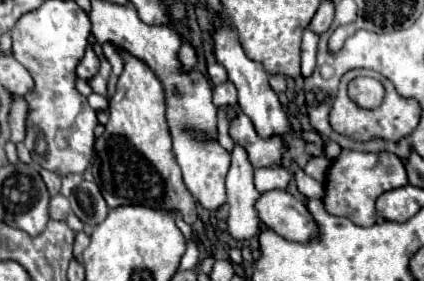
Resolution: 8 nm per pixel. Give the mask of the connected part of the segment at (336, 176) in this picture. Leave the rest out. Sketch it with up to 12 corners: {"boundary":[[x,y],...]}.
{"boundary":[[345,149],[325,181],[325,209],[375,225],[375,199],[407,185],[393,153]]}

